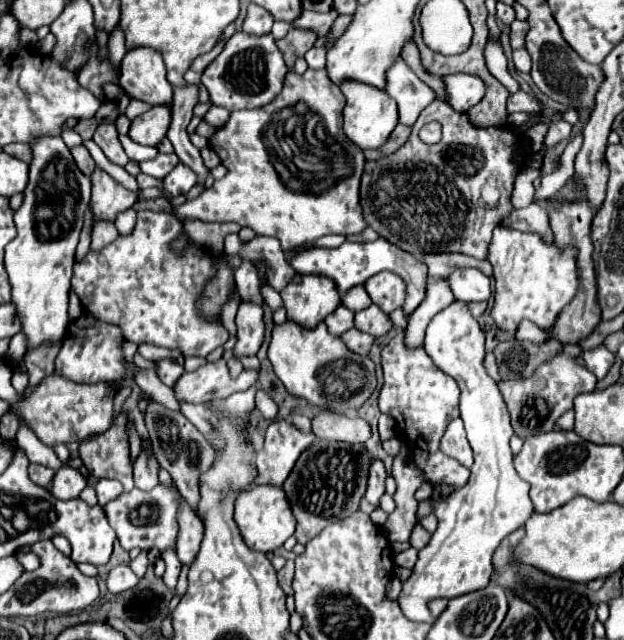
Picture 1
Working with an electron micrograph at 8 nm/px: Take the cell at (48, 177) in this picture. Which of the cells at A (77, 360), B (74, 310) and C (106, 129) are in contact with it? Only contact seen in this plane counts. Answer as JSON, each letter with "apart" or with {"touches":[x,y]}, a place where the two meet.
{"A":{"touches":[66,331]},"B":{"touches":[68,307]},"C":"apart"}

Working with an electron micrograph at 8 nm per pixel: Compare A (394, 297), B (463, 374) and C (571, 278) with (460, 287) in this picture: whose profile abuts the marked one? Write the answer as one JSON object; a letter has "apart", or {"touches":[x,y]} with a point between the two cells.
{"A":"apart","B":{"touches":[460,301]},"C":{"touches":[492,285]}}

